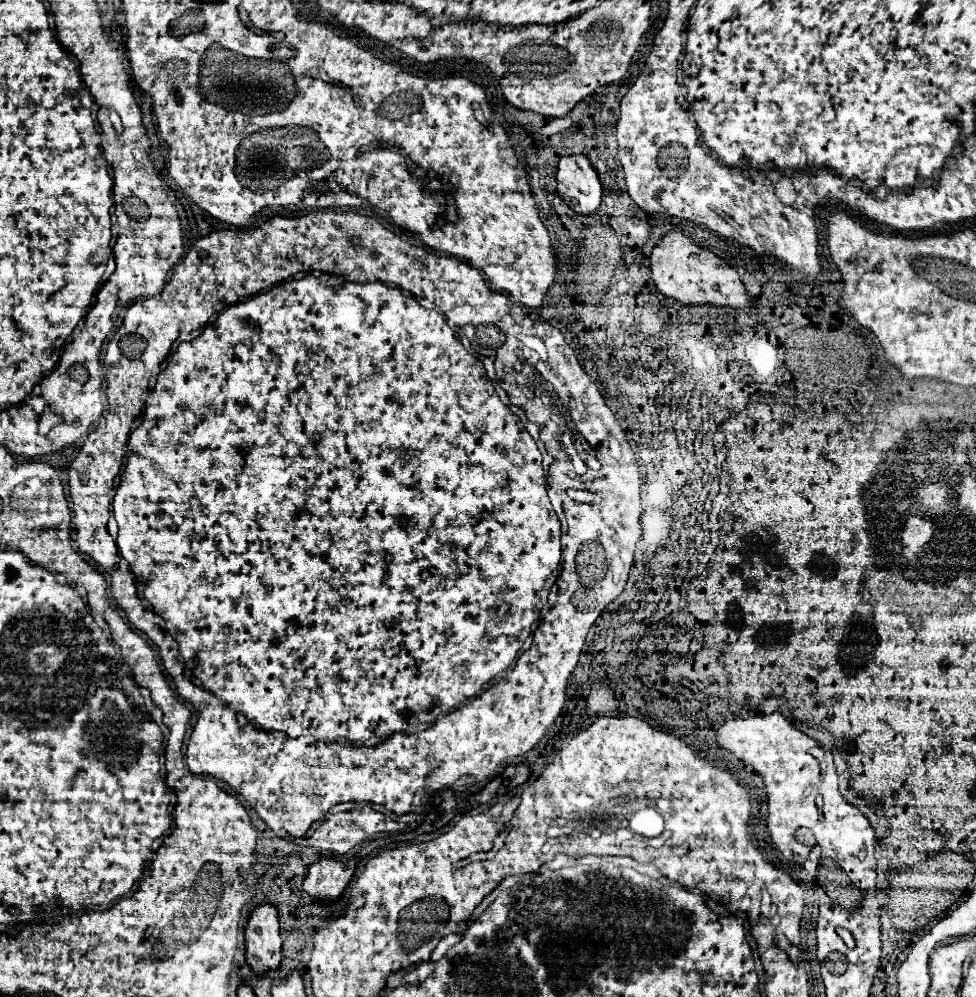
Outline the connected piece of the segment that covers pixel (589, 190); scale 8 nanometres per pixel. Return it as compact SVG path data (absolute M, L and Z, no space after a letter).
M568 155L558 161L556 181L558 181L558 195L572 207L576 213L590 215L600 207L602 185L598 181L596 171L590 165L572 163L566 159L588 159L586 155Z

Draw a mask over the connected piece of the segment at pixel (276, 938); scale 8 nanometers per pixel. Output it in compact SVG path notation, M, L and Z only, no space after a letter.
M272 905L256 907L246 925L246 963L256 975L266 975L280 967L282 939L278 913Z

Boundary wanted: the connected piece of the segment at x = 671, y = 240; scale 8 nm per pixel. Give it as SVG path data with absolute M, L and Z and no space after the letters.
M678 231L666 233L658 241L658 245L652 249L650 271L652 271L654 285L658 287L658 291L662 295L682 301L686 305L708 303L708 305L728 305L728 307L740 309L740 311L756 309L756 305L748 297L742 281L738 279L738 273L712 251L686 241L686 237Z

